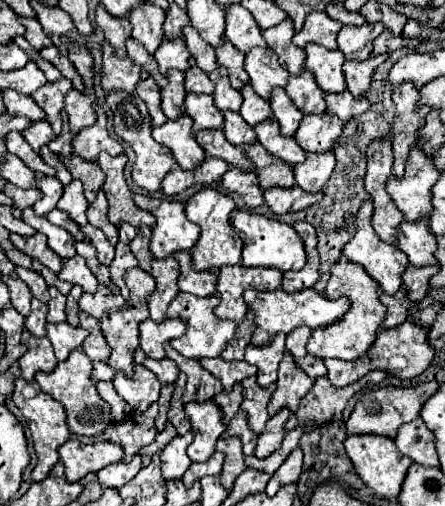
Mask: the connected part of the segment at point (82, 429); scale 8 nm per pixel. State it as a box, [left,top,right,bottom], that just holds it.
[35,348,111,436]

